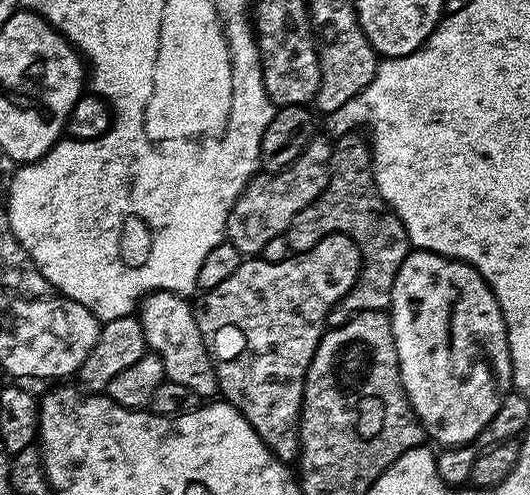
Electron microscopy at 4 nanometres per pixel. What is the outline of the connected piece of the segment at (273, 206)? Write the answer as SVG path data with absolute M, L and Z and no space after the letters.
M314 136L299 160L295 160L295 164L274 174L261 172L253 177L245 185L245 191L237 197L227 216L225 238L228 242L242 256L257 256L269 241L282 237L294 216L303 212L303 208L311 205L324 192L325 185L329 182L332 155L333 142Z

